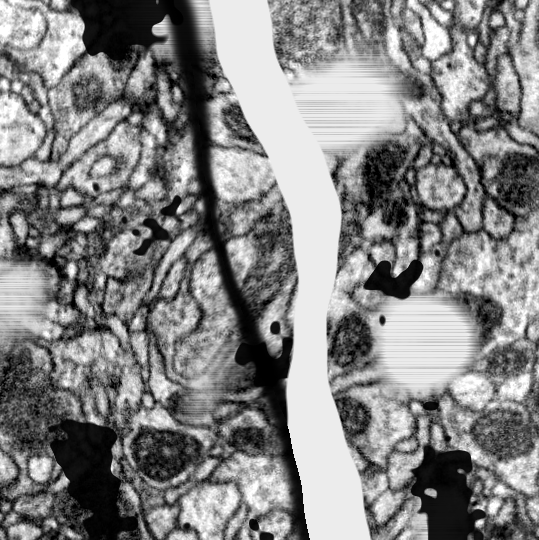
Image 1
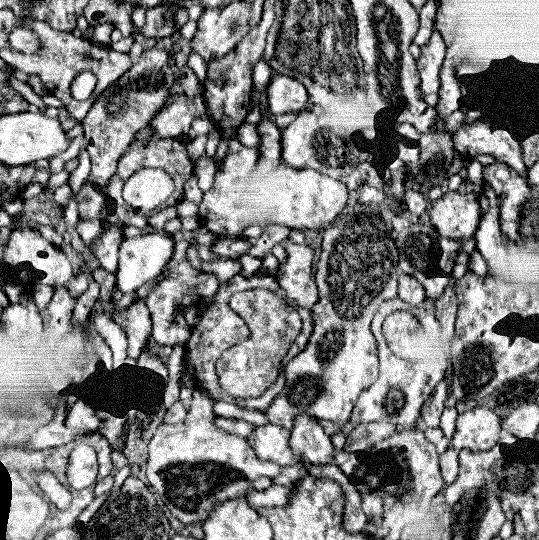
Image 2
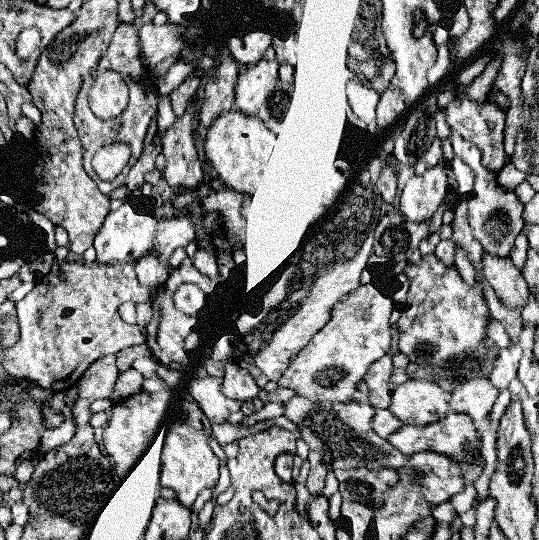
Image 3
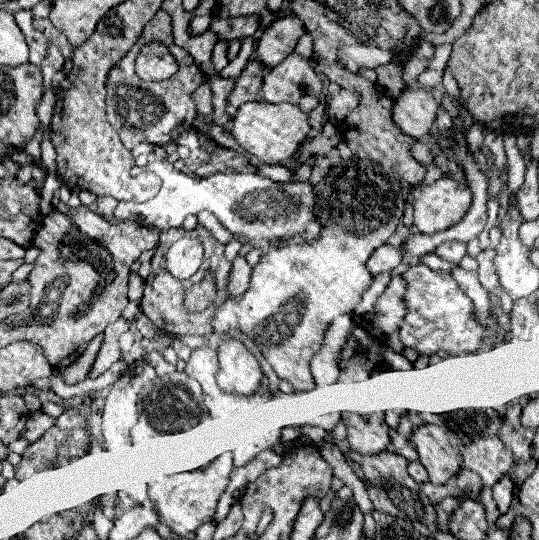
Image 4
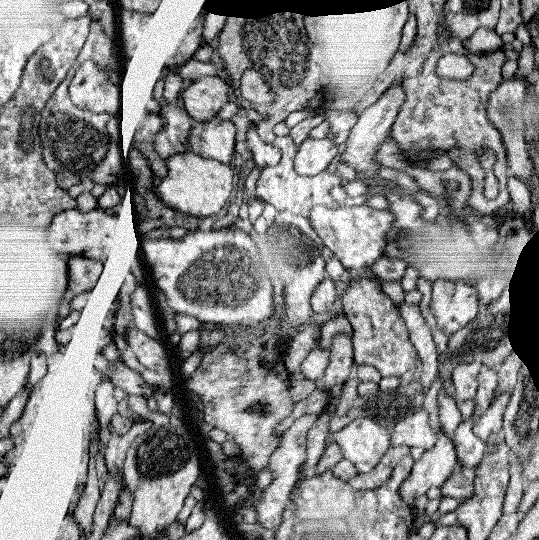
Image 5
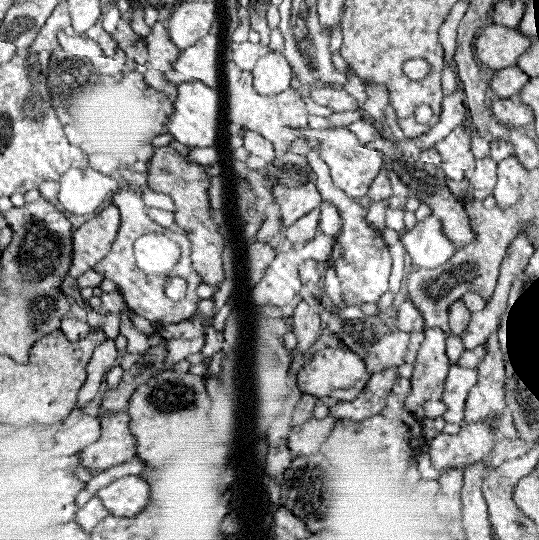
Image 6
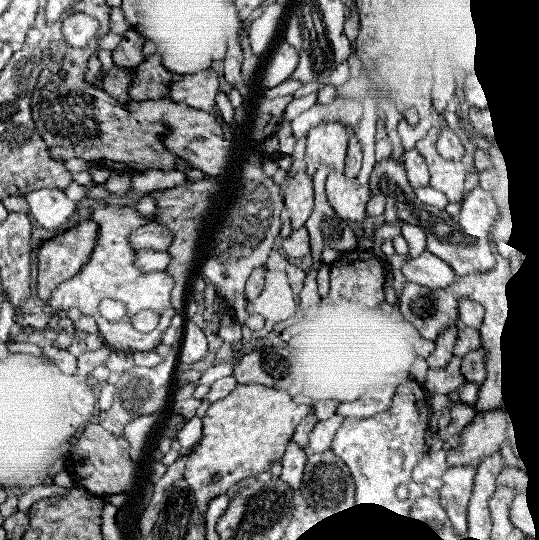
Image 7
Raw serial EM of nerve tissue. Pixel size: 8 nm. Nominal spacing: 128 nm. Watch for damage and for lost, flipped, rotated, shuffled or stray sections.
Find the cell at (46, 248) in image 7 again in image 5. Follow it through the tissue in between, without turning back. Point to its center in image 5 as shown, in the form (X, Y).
(83, 273)

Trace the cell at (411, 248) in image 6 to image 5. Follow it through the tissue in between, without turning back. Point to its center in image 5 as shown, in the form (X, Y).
(455, 305)

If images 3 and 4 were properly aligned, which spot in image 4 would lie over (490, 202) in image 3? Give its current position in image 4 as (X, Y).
(524, 232)

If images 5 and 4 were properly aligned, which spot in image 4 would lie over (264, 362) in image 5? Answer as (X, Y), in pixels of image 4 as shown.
(303, 306)

